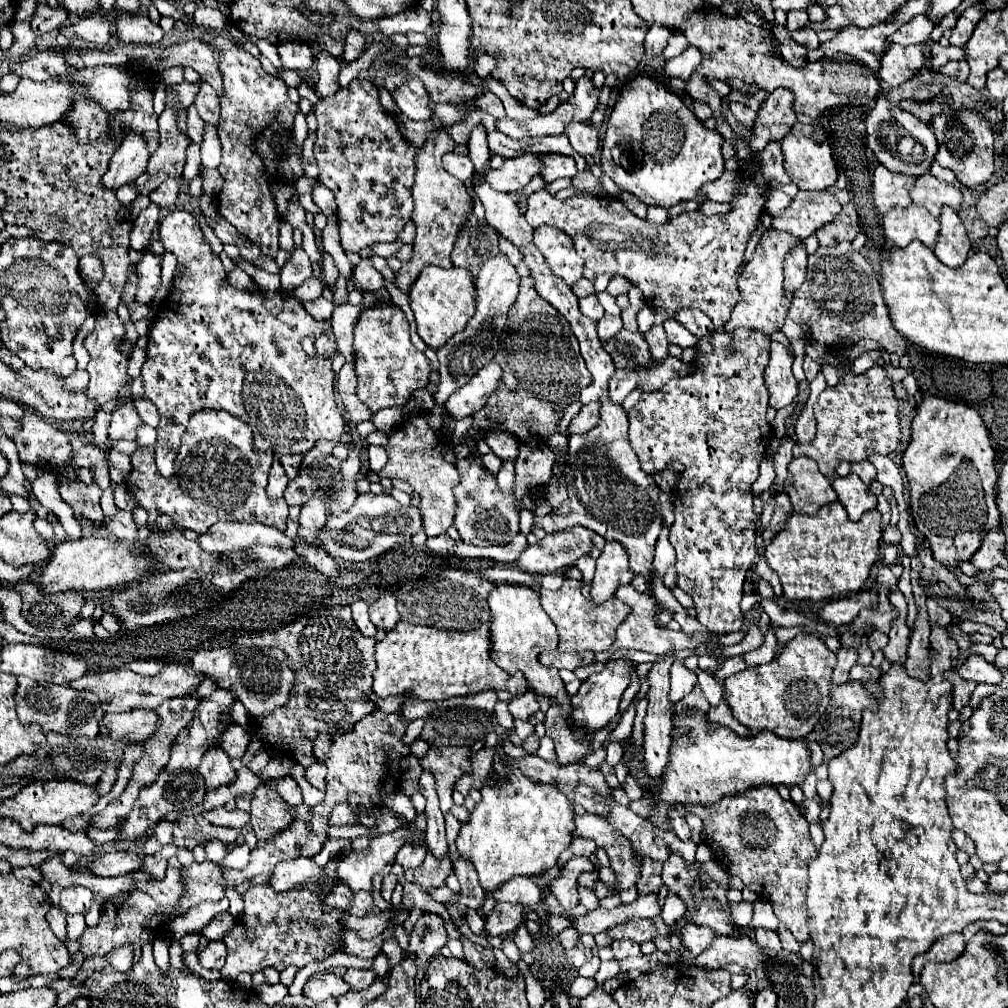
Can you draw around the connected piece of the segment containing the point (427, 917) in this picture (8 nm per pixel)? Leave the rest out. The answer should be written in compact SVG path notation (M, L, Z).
M425 913L423 917L419 917L409 935L409 953L413 953L417 957L417 965L421 965L429 961L441 947L445 947L445 943L445 921L435 913Z

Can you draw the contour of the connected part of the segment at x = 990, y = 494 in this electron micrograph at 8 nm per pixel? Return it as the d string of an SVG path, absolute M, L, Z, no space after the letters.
M923 395L921 397L921 403L917 407L917 415L913 417L913 425L911 425L911 441L909 441L909 447L905 449L905 455L903 455L903 469L907 473L907 481L909 481L909 505L911 505L911 515L915 519L915 527L917 531L929 539L929 545L931 545L931 551L933 551L933 557L943 563L945 567L957 567L961 561L969 561L971 555L979 549L981 545L981 537L993 529L993 527L999 527L999 511L997 511L997 505L995 505L995 487L997 487L997 471L995 471L995 451L991 447L991 441L989 441L989 435L987 435L987 427L981 419L981 415L969 407L967 403L961 403L961 401L953 401L953 399L943 399L943 397L937 397L937 395Z

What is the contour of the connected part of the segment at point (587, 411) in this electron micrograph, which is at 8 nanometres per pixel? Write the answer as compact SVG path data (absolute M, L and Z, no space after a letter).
M597 403L583 405L581 411L577 413L577 417L571 421L569 433L585 433L585 431L589 431L597 421L599 421L599 405L597 405Z

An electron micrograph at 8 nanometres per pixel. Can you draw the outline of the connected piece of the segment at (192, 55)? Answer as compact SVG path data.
M183 41L179 45L171 45L167 51L167 57L161 59L161 63L157 65L159 71L167 69L167 67L193 67L203 81L207 81L217 93L221 93L223 85L223 73L219 67L219 59L223 57L223 53L209 45L209 43L201 43L201 41Z

